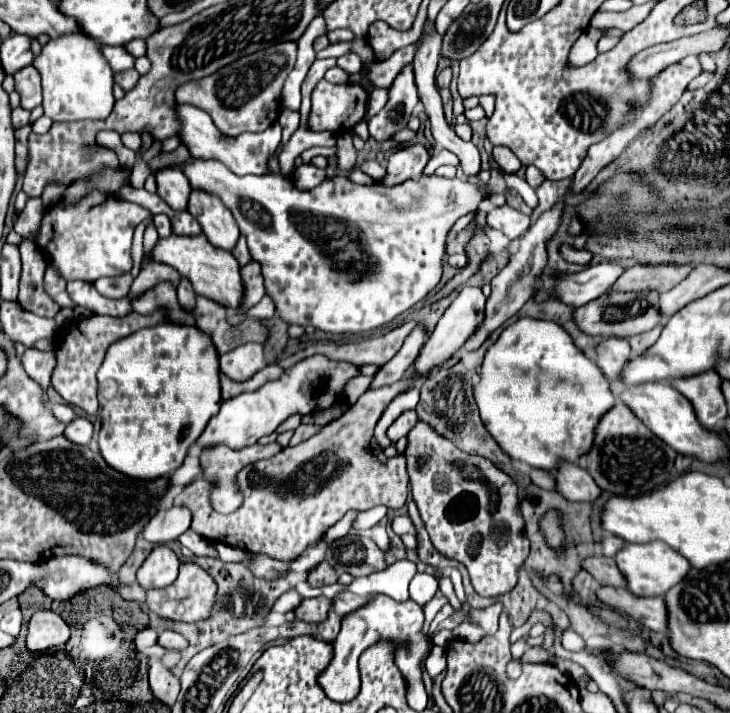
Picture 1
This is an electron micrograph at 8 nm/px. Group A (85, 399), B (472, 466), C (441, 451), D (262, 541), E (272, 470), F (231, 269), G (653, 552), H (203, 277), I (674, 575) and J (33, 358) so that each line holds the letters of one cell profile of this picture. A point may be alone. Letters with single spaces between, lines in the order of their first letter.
A
B C
D E
F H
G I
J

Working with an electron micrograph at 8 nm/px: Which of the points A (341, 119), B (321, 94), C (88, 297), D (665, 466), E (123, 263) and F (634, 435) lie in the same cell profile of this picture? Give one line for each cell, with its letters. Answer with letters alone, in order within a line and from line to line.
A B
C
D F
E

